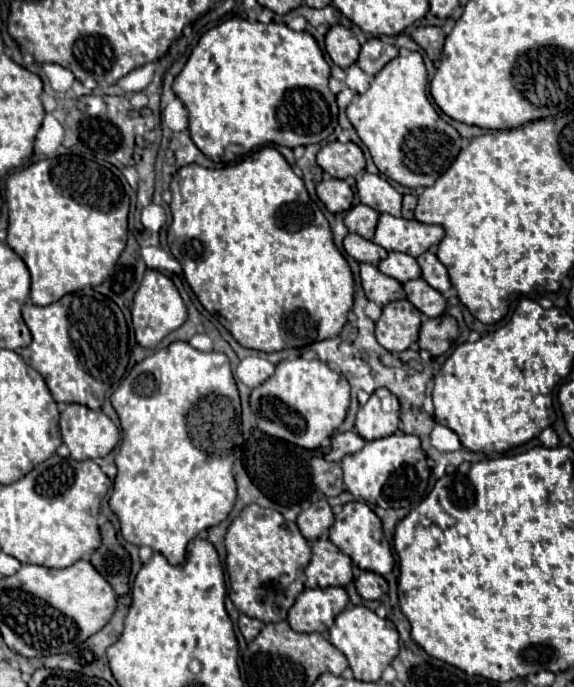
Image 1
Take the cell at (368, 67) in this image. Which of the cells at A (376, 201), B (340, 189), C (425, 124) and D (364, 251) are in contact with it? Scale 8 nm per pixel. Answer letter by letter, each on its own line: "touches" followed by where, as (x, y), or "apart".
A: apart
B: apart
C: touches (385, 65)
D: apart

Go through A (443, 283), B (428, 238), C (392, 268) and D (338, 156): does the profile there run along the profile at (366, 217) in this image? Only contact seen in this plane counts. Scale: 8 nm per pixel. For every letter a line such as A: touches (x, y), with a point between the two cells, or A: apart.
A: apart
B: touches (376, 226)
C: apart
D: apart

